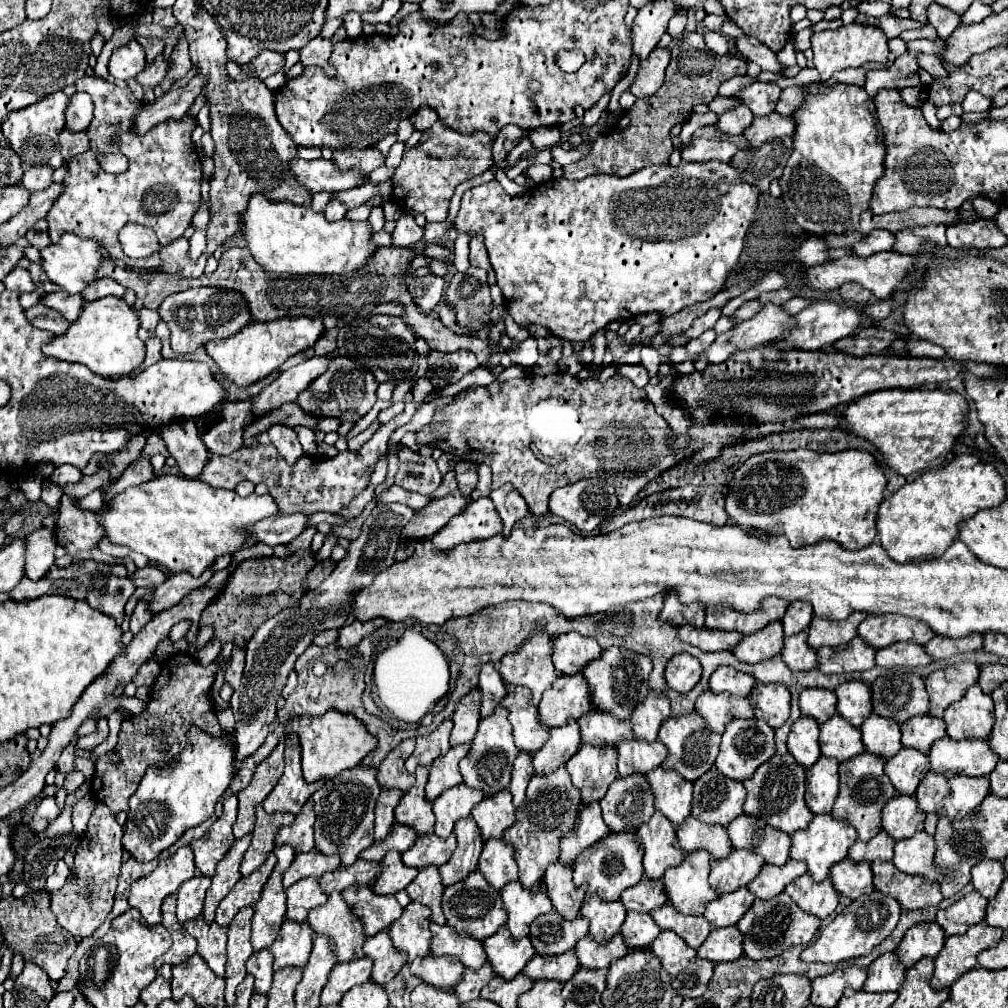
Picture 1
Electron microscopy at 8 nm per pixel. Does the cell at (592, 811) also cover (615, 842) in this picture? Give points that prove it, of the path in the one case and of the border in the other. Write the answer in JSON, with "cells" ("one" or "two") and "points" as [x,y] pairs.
{"cells":"two","points":[[572,866],[572,864],[574,864],[574,860],[586,848],[592,847],[593,843],[596,843],[597,841],[604,839],[610,832]]}

